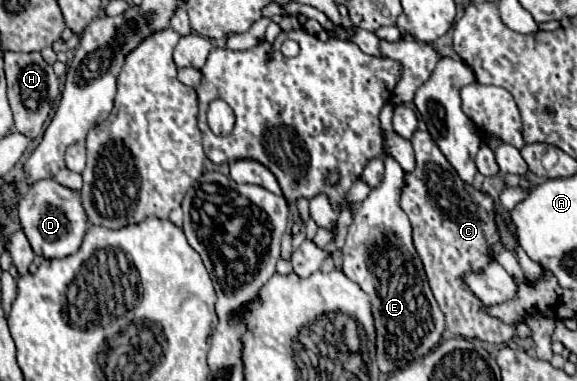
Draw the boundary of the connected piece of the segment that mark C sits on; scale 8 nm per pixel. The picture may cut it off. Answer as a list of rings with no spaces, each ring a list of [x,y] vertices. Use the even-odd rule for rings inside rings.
[[[416,131],[416,133],[414,133],[414,135],[412,135],[412,145],[414,145],[414,153],[416,153],[416,167],[414,167],[414,171],[410,171],[410,173],[406,173],[406,175],[404,175],[404,187],[402,187],[402,195],[400,195],[400,207],[402,207],[402,211],[404,211],[404,213],[406,213],[406,215],[408,215],[408,219],[410,219],[410,223],[412,223],[412,241],[414,241],[414,247],[416,247],[416,251],[418,251],[418,255],[420,255],[420,259],[422,259],[422,263],[424,263],[424,271],[426,271],[426,277],[428,277],[428,283],[430,283],[430,289],[432,289],[432,293],[434,293],[434,297],[436,297],[436,301],[438,301],[438,305],[440,305],[440,309],[442,309],[442,313],[444,313],[444,315],[446,315],[446,329],[448,329],[448,331],[450,331],[450,333],[454,333],[454,335],[462,335],[462,337],[466,337],[466,339],[480,339],[480,341],[486,341],[486,343],[496,343],[496,345],[502,345],[502,343],[508,343],[508,341],[512,341],[512,337],[514,337],[514,335],[516,335],[516,327],[514,327],[514,325],[508,325],[508,323],[504,323],[504,321],[500,321],[500,319],[498,319],[498,317],[492,317],[492,315],[488,315],[488,313],[486,313],[486,305],[484,305],[484,303],[482,303],[482,301],[480,301],[480,299],[478,299],[478,297],[476,297],[476,295],[474,295],[474,293],[472,293],[472,291],[470,291],[470,289],[468,289],[468,285],[466,285],[466,283],[464,283],[464,275],[466,275],[466,273],[482,273],[482,271],[484,271],[484,269],[486,269],[486,267],[488,267],[488,263],[490,263],[490,261],[492,261],[492,245],[496,245],[496,243],[500,243],[500,233],[498,233],[498,225],[496,225],[496,213],[494,213],[494,211],[496,211],[496,209],[494,209],[494,199],[492,199],[492,197],[490,197],[490,195],[488,195],[488,193],[484,193],[484,191],[478,191],[478,189],[474,189],[474,187],[472,187],[472,185],[466,185],[466,183],[464,183],[464,181],[462,181],[462,179],[460,179],[460,177],[458,177],[458,173],[456,173],[456,169],[454,169],[454,167],[452,167],[452,165],[450,165],[450,163],[448,163],[448,159],[446,159],[446,157],[444,157],[444,155],[442,155],[442,151],[440,151],[440,149],[438,149],[438,145],[436,145],[436,143],[434,143],[434,139],[432,139],[432,137],[430,137],[430,133],[428,133],[428,131]],[[430,145],[436,145],[436,165],[434,165],[434,155],[430,155],[430,151],[432,151],[432,149],[426,149],[426,147],[430,147]]]

